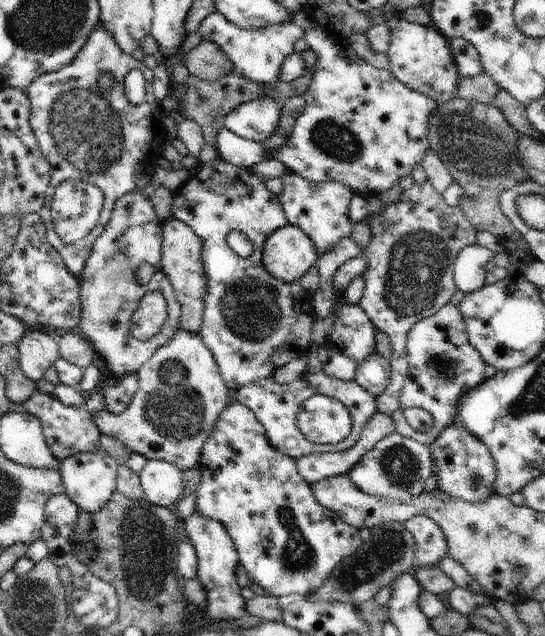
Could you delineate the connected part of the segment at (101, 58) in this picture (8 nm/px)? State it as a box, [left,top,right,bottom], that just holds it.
[25,25,169,280]

